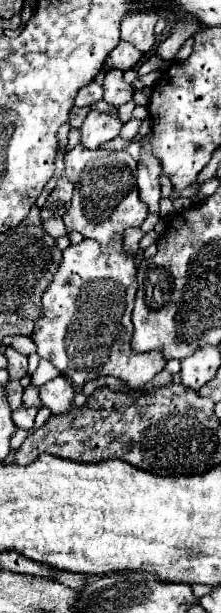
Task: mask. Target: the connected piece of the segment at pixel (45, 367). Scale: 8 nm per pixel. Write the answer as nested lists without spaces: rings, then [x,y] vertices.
[[[41,360],[39,362],[39,368],[31,374],[31,382],[37,384],[37,386],[41,386],[41,384],[49,382],[51,378],[55,378],[57,374],[59,374],[59,370],[49,360]]]

